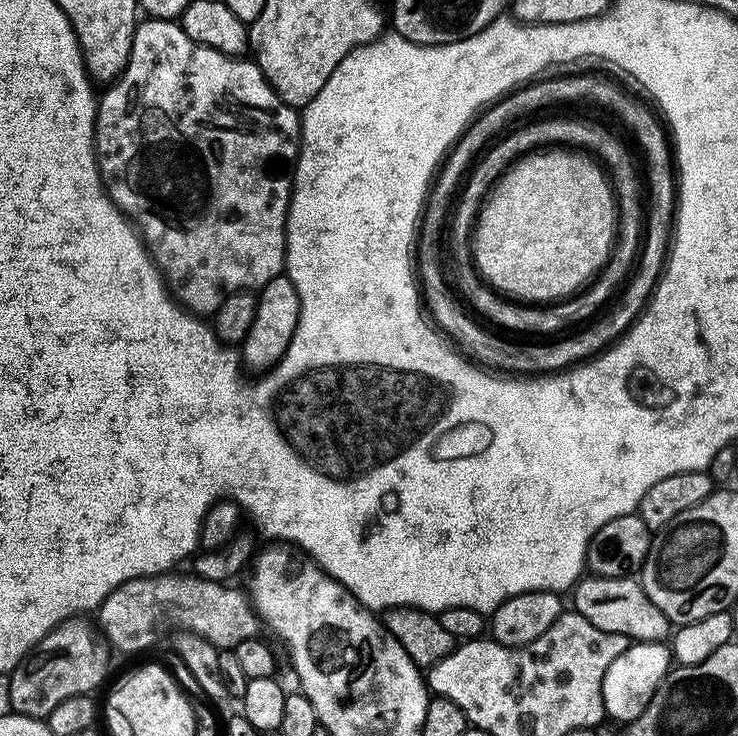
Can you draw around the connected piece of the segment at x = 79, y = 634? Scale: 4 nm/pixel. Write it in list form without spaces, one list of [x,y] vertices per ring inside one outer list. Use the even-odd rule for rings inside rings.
[[[88,618],[63,620],[59,626],[53,628],[37,642],[36,647],[7,677],[8,700],[12,703],[11,711],[17,716],[47,718],[50,710],[58,706],[58,702],[66,702],[66,698],[95,693],[95,688],[103,682],[104,675],[108,672],[108,652],[110,653],[110,645],[93,621],[91,624]]]

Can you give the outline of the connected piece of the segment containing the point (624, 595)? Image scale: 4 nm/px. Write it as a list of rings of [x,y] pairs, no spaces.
[[[627,575],[584,578],[575,585],[575,592],[575,611],[581,612],[591,624],[598,626],[598,630],[622,634],[632,642],[664,642],[669,639],[670,621],[662,610],[658,610],[658,606],[654,606],[654,602],[650,602],[639,579]]]

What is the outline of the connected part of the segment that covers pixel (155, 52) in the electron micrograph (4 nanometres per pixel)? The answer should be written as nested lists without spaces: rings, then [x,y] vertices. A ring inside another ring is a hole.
[[[144,18],[136,25],[130,58],[123,74],[105,92],[108,93],[104,97],[99,97],[96,113],[96,162],[100,166],[100,178],[112,203],[135,225],[145,245],[150,246],[152,262],[160,269],[169,293],[187,311],[204,318],[207,312],[208,315],[215,313],[222,301],[235,292],[262,289],[270,278],[281,275],[286,268],[288,203],[292,201],[292,177],[296,171],[296,157],[300,155],[302,120],[297,109],[280,101],[280,95],[268,85],[260,67],[251,59],[227,56],[192,43],[179,23],[172,20]]]

